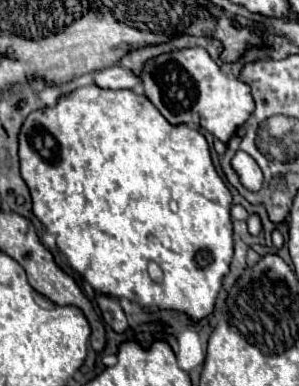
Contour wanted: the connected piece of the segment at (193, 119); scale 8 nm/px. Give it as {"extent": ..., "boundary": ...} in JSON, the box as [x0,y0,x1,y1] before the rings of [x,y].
{"extent":[142,47,254,143],"boundary":[[[200,47],[180,49],[150,59],[142,71],[142,81],[146,97],[170,123],[186,123],[196,127],[200,125],[222,143],[226,143],[232,133],[236,133],[236,129],[250,117],[254,109],[250,85],[236,77],[224,75],[220,67],[210,59],[210,55]]]}

